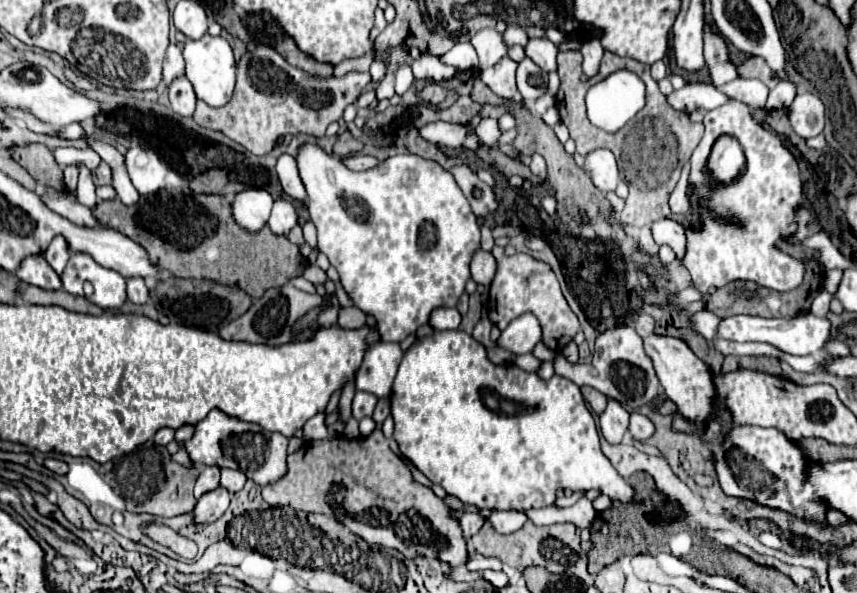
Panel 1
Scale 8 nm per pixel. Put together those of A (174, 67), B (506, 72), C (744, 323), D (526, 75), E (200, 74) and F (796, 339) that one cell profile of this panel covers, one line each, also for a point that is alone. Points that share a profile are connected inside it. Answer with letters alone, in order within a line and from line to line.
A
B
C F
D
E

